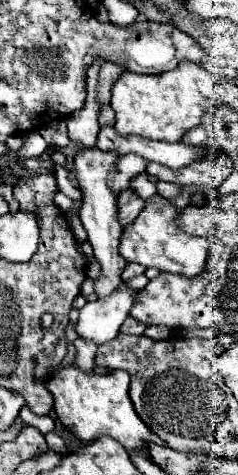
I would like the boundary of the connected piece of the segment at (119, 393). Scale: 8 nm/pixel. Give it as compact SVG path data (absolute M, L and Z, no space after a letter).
M70 365L56 371L46 383L46 387L54 395L54 411L60 423L80 441L92 443L102 435L110 435L120 441L128 451L148 453L150 443L166 447L166 443L158 439L136 415L128 395L130 375L126 375L126 371L114 371L112 375L96 375L84 373L78 367Z

